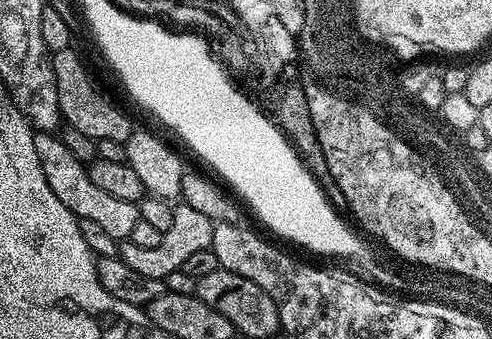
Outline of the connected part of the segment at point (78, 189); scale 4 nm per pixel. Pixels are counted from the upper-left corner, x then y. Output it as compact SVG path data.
M35 132L37 158L41 162L45 182L49 182L53 194L57 194L57 198L61 198L65 206L69 206L73 215L79 217L80 220L88 220L97 226L102 226L109 233L109 238L120 242L126 241L133 234L133 226L137 226L140 219L138 203L113 198L113 194L101 190L93 182L93 178L89 178L88 165L82 164L57 137L58 135L50 132Z

